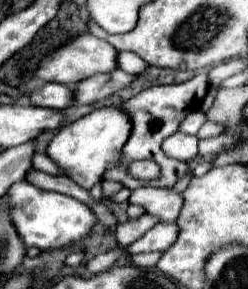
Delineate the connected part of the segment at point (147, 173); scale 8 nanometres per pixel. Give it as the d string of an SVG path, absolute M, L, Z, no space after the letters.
M134 161L126 169L128 173L132 173L132 177L142 179L142 181L152 181L160 177L160 167L156 167L154 161Z

